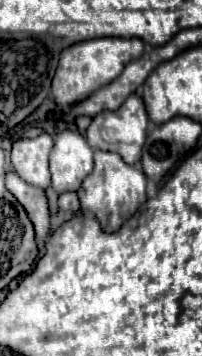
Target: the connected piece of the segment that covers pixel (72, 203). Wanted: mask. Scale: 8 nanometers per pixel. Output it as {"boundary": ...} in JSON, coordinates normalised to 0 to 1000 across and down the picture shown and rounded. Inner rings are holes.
{"boundary":[[[317,539],[287,551],[287,584],[297,590],[356,590],[386,596],[396,567],[386,567],[386,545],[376,539]]]}

